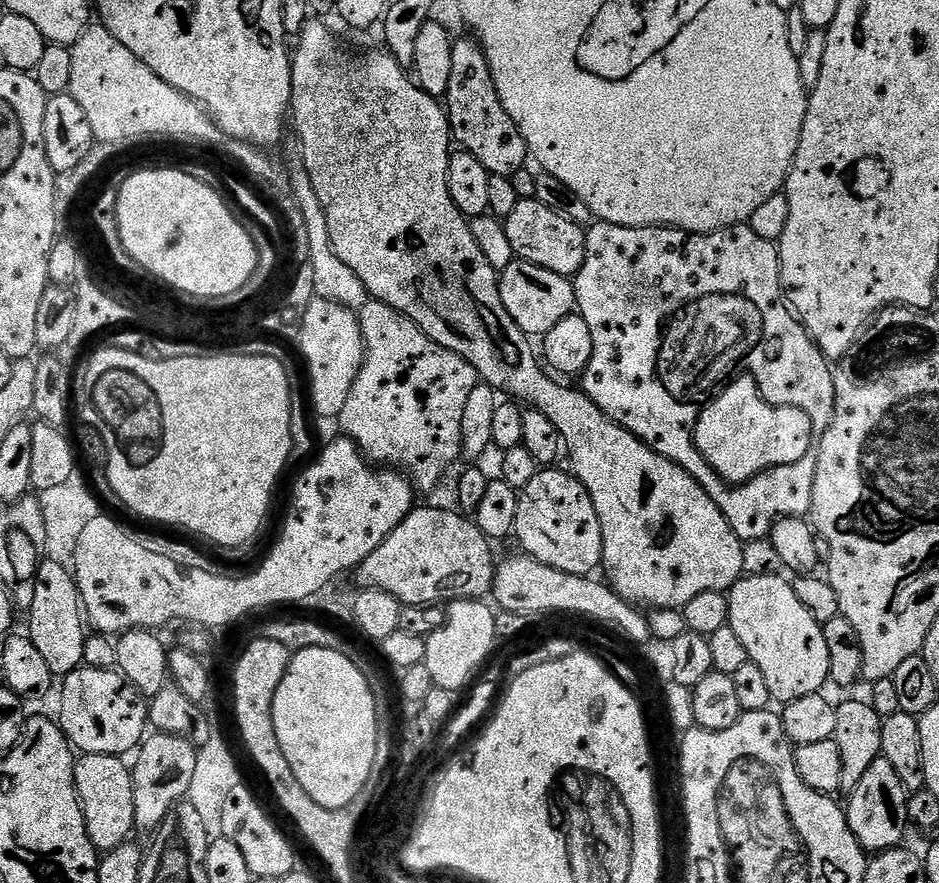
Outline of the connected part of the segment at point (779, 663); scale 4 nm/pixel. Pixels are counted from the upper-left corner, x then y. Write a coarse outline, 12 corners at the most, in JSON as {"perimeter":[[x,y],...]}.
{"perimeter":[[783,575],[728,589],[728,627],[788,705],[829,683],[820,623]]}

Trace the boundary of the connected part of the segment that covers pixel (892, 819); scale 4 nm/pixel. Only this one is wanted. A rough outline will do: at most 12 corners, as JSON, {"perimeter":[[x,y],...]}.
{"perimeter":[[883,758],[847,797],[869,853],[905,843],[909,793]]}

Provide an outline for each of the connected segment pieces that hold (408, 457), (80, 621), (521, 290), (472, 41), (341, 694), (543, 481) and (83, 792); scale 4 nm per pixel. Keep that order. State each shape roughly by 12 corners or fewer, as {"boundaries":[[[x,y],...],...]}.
{"boundaries":[[[371,298],[338,423],[427,494],[461,459],[474,366]],[[56,558],[36,571],[26,635],[53,677],[84,662],[75,575]],[[519,258],[499,277],[502,306],[530,338],[573,315],[569,277]],[[475,38],[450,54],[448,127],[489,176],[525,171],[506,114]],[[297,652],[278,746],[318,806],[346,808],[380,726],[363,668]],[[548,466],[519,489],[515,539],[588,576],[604,559],[590,494]],[[84,754],[74,770],[97,853],[135,829],[132,769],[118,756]]]}

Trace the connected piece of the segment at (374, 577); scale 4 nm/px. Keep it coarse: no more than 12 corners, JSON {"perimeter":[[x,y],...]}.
{"perimeter":[[416,506],[360,563],[404,606],[487,597],[498,564],[475,519]]}

